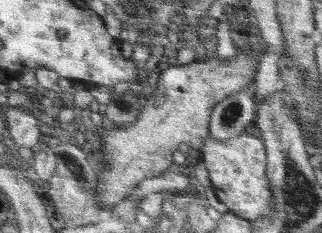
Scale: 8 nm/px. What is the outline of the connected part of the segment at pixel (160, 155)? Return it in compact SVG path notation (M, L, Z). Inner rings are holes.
M249 27L245 29L245 33L249 36L250 50L238 49L236 56L229 61L221 62L218 58L206 61L198 58L189 64L168 67L161 71L154 92L148 99L143 99L143 108L134 122L123 126L115 125L115 128L107 133L105 129L100 129L103 152L109 168L103 173L96 199L106 214L136 191L138 183L164 173L164 168L172 164L172 152L178 150L178 144L189 144L192 149L200 152L201 158L192 171L202 187L211 187L209 172L202 160L203 144L209 136L211 112L228 96L239 90L247 90L248 84L255 78L263 56L262 42L258 40L257 34Z

